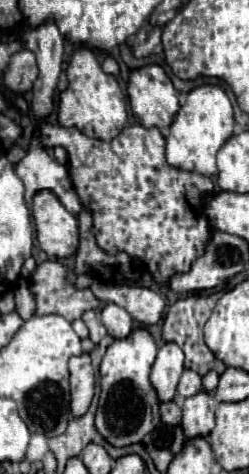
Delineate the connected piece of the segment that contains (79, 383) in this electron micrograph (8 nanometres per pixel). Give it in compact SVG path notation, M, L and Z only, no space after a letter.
M83 354L81 358L71 358L69 372L71 372L71 414L73 418L79 418L87 412L95 390L95 374L89 354Z

